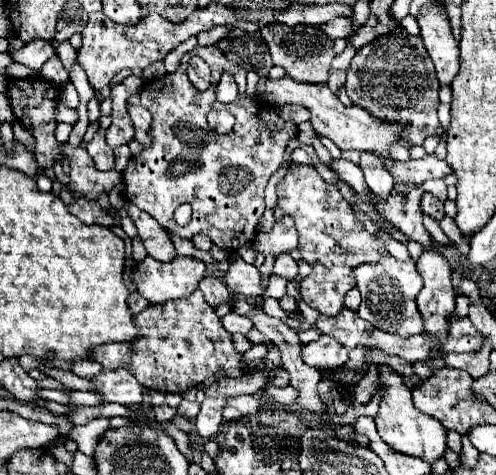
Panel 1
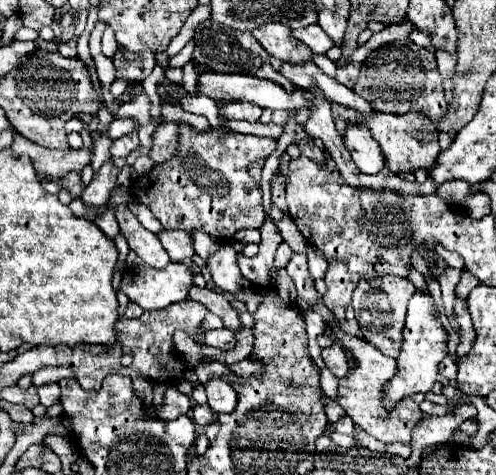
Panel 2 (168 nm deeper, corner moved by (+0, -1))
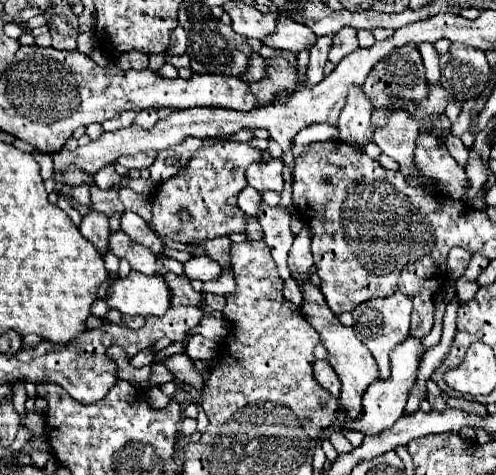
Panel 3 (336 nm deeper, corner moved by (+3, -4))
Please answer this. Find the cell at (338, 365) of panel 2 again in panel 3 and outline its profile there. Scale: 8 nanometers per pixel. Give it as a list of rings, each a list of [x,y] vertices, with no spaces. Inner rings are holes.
[[[326,359],[324,361],[314,361],[314,379],[318,381],[318,385],[322,385],[334,397],[340,395],[340,381],[338,381],[334,369],[330,367],[330,363]]]

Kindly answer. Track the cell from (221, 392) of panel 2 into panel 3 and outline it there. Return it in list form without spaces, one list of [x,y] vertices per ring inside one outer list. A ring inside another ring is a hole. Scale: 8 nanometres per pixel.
[[[176,353],[172,357],[166,357],[162,361],[162,365],[174,375],[176,381],[188,383],[198,393],[202,393],[202,389],[204,389],[204,377],[194,369],[194,363],[192,363],[190,357],[186,357],[186,353]]]

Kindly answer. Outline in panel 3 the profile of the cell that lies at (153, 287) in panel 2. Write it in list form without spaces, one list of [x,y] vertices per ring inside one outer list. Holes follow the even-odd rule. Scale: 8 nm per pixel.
[[[130,271],[128,277],[118,277],[108,289],[106,303],[110,309],[120,311],[122,315],[164,315],[170,307],[170,289],[160,275],[142,275]]]

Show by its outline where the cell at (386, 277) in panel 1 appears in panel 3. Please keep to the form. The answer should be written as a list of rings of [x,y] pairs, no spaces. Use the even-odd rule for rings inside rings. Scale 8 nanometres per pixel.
[[[394,293],[388,299],[366,301],[352,311],[354,331],[356,331],[358,339],[370,349],[372,357],[376,359],[380,381],[384,381],[384,377],[390,377],[390,351],[406,339],[406,335],[410,331],[410,313],[412,313],[412,301],[402,293]]]

